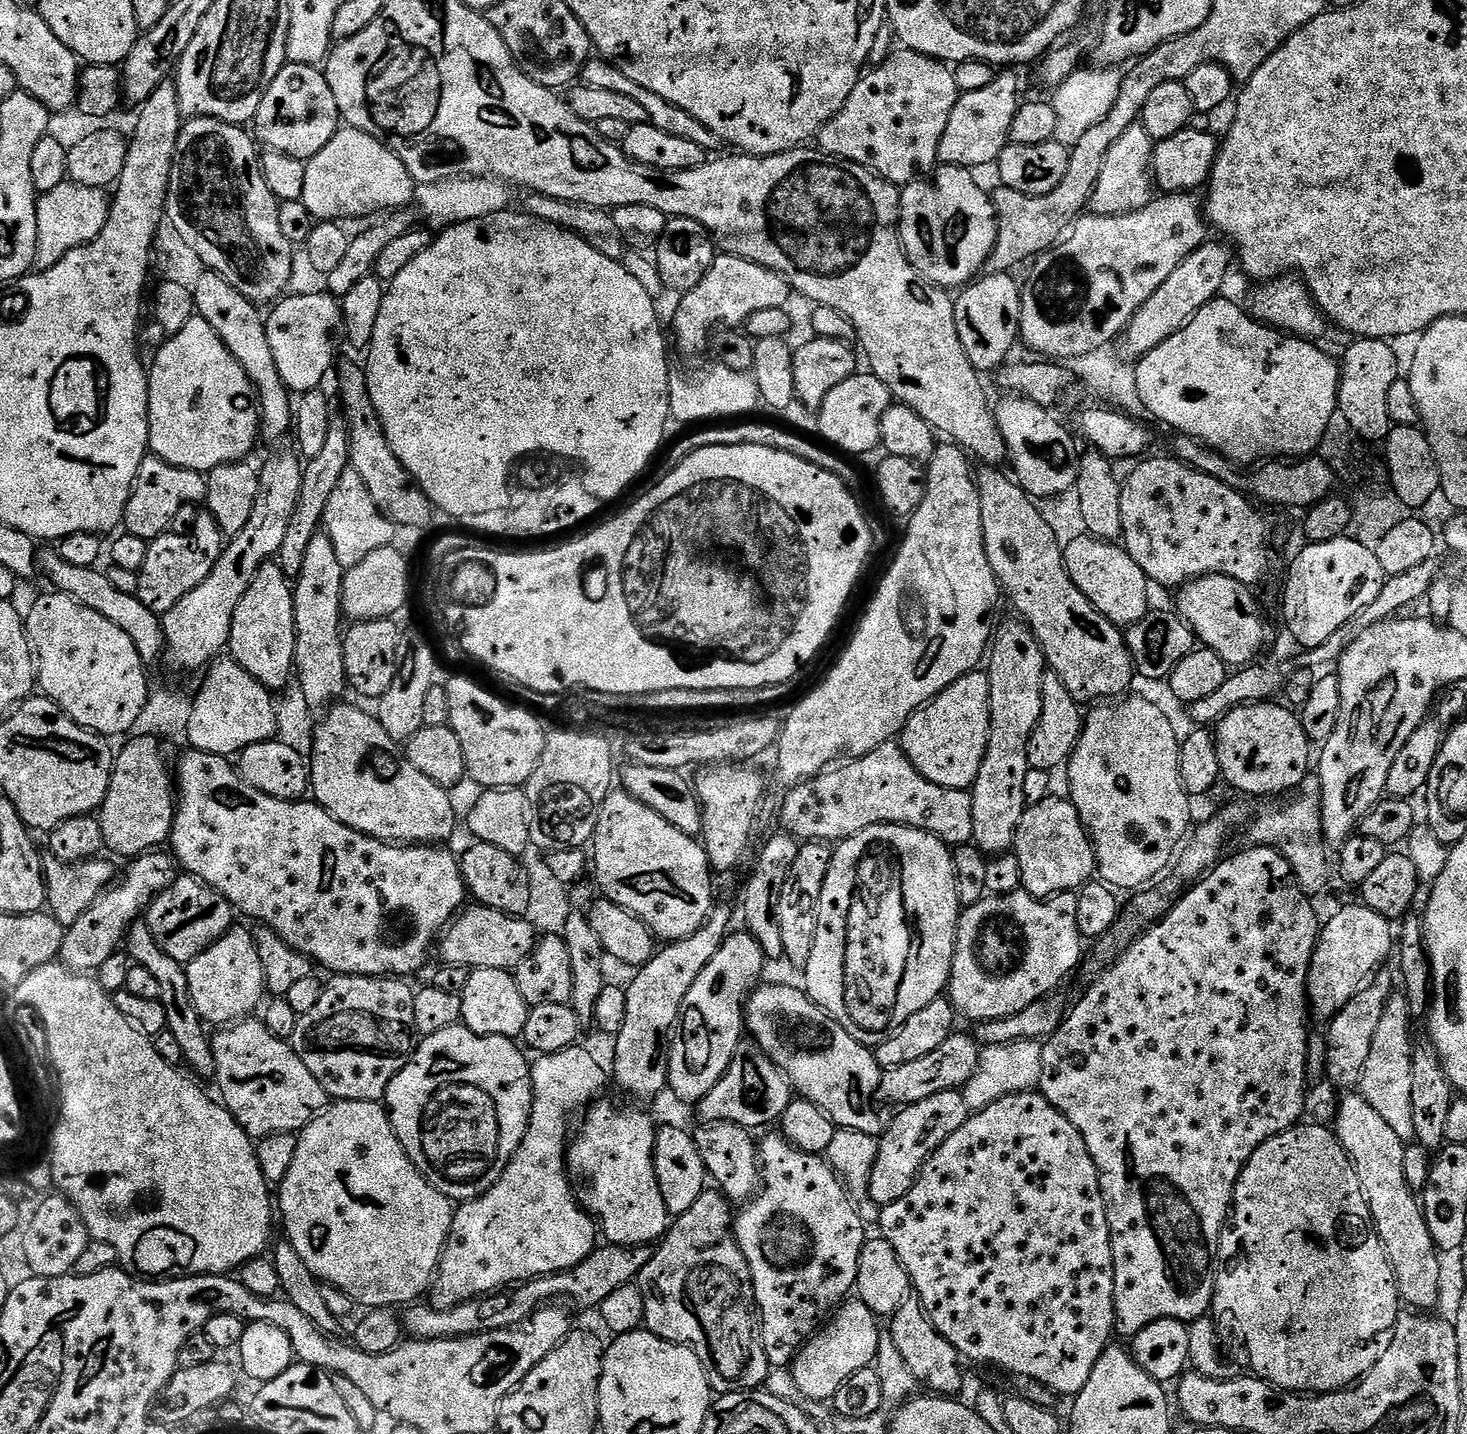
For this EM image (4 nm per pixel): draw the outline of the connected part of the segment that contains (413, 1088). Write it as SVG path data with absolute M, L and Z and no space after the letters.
M463 1023L438 1030L417 1043L410 1062L390 1082L383 1103L396 1137L414 1166L453 1202L473 1200L498 1182L528 1129L532 1109L532 1066L516 1040L479 1036Z

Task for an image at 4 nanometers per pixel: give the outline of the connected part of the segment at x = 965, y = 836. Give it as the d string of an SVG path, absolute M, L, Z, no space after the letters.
M899 743L883 744L870 754L844 763L836 766L841 768L825 770L787 789L788 797L780 808L783 831L801 842L839 842L875 824L905 824L908 828L930 832L949 846L973 843L971 791L943 788L930 782L909 762Z

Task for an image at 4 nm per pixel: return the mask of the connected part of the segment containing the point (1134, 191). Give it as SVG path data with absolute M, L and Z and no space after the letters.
M1137 122L1106 150L1106 162L1102 162L1102 174L1098 174L1098 186L1094 186L1094 194L1090 205L1097 216L1117 216L1123 212L1142 210L1154 199L1154 181L1152 179L1152 149L1154 142L1150 134L1146 134L1143 124Z

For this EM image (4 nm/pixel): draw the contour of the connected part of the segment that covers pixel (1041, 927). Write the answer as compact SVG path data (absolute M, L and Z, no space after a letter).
M1026 891L1011 892L1005 896L985 895L984 899L976 904L969 904L961 911L960 921L958 922L958 934L956 935L956 949L954 950L954 962L952 963L952 973L948 979L946 989L947 999L951 1000L953 1008L961 1017L964 1016L971 1022L982 1020L1001 1020L1007 1016L1018 1014L1026 1010L1026 1006L1035 1004L1036 1001L1045 999L1076 967L1080 964L1080 944L1082 937L1078 930L1078 902L1076 901L1076 892L1059 892L1058 895L1051 898L1037 898Z

